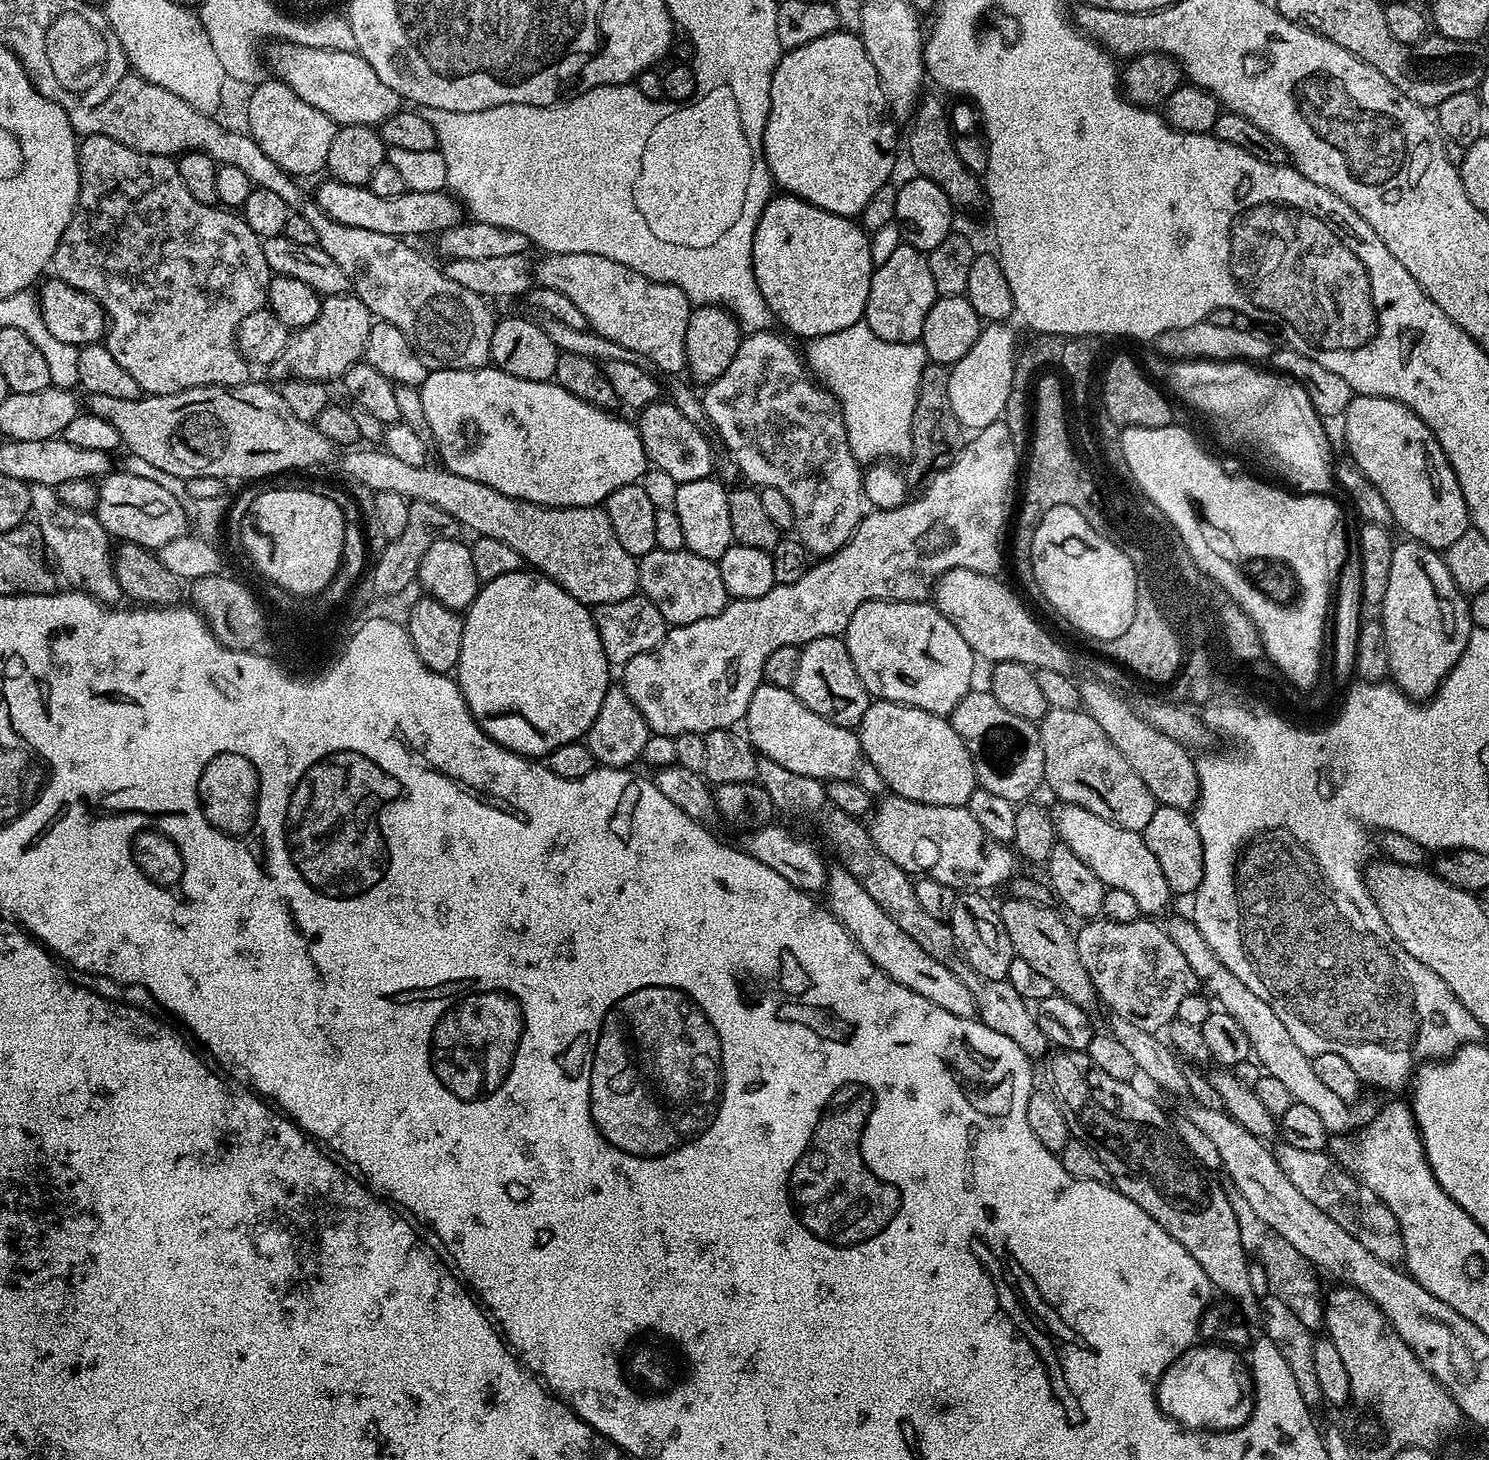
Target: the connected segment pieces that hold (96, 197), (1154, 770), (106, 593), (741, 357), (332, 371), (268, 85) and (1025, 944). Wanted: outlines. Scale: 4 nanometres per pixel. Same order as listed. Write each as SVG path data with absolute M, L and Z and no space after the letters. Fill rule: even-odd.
M94 134L93 136L85 136L79 141L78 147L80 149L80 193L78 194L78 202L76 203L76 209L74 214L70 218L70 226L66 226L66 234L62 234L62 238L58 242L58 250L54 250L52 255L52 263L50 265L55 279L66 282L70 286L74 286L78 290L82 290L86 294L90 294L99 302L104 308L105 317L108 321L106 324L106 346L110 350L110 354L114 354L114 359L117 360L118 366L123 366L124 369L129 372L134 378L134 382L138 382L141 393L149 396L161 396L162 394L178 394L182 390L190 390L191 388L197 388L198 386L206 386L207 384L225 384L226 386L238 386L245 383L249 379L248 371L250 371L250 365L239 351L234 350L234 337L238 326L244 318L249 314L254 314L254 310L265 307L268 303L268 287L273 278L273 270L271 266L266 262L266 254L262 254L262 241L259 236L254 234L254 230L250 230L250 226L246 226L243 215L237 214L235 211L229 210L223 206L217 206L216 204L203 204L198 202L198 198L194 198L194 194L190 194L190 190L186 190L185 184L182 183L182 174L178 174L176 169L176 160L167 156L155 156L154 154L146 154L145 152L139 152L134 150L130 146L126 146L122 142L118 142L114 138L109 136L103 136L102 134Z
M1100 680L1083 681L1080 684L1080 702L1083 711L1087 712L1098 726L1106 733L1106 738L1118 746L1122 758L1134 766L1134 771L1142 782L1146 782L1146 790L1154 794L1157 805L1165 808L1191 809L1200 799L1200 783L1196 760L1185 745L1174 738L1156 730L1139 711L1131 708L1114 689Z
M33 484L31 490L31 515L36 519L39 532L42 534L44 547L50 551L51 559L59 575L69 580L73 589L86 592L97 600L116 602L121 599L122 589L112 569L114 548L111 537L95 513L71 510L57 496L55 488ZM60 567L60 568L59 568ZM64 575L64 576L63 576Z
M776 330L745 335L738 354L734 354L734 362L722 370L713 384L703 389L704 410L707 423L716 427L737 470L748 479L745 481L760 488L782 490L782 495L790 501L790 510L794 510L795 535L813 557L827 558L842 550L864 521L866 499L862 465L850 450L840 401L814 379L801 349L799 352L791 344L793 341L784 336L779 336Z
M355 294L323 297L318 318L289 339L286 350L276 360L275 371L280 371L284 378L317 382L343 377L346 369L361 363L373 323L372 311Z
M265 78L251 89L248 96L249 136L262 146L262 154L270 158L280 169L293 178L323 173L328 167L330 146L334 142L337 125L322 110L314 110L310 102L304 102L282 81Z
M1008 898L1005 904L999 905L999 909L1002 926L1006 926L1006 934L1010 934L1010 946L1015 959L1027 962L1031 968L1050 978L1057 993L1074 1002L1074 1006L1082 1006L1082 1010L1089 1014L1095 1013L1098 997L1086 966L1082 966L1082 958L1078 958L1076 932L1068 929L1067 922L1055 912L1055 907Z

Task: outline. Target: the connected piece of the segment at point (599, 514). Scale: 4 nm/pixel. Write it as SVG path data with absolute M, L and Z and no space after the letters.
M364 446L361 452L352 452L356 450L348 450L344 457L340 460L340 468L346 475L352 476L352 480L356 484L361 484L364 488L369 488L369 493L385 492L386 494L402 494L409 502L421 500L422 502L430 502L430 506L438 506L438 510L446 510L446 514L450 514L450 518L454 518L465 529L468 528L472 534L476 536L485 536L486 538L498 538L498 542L506 542L506 546L514 546L514 550L518 550L518 554L523 558L525 565L531 566L535 571L543 572L544 575L550 577L558 586L562 586L562 590L566 590L566 594L570 594L574 598L578 598L578 602L595 606L598 604L609 604L610 602L622 602L626 598L637 595L640 586L640 565L637 557L631 556L626 550L626 546L622 546L622 542L618 542L618 534L614 534L614 526L610 526L610 518L604 513L603 507L594 508L548 508L545 504L535 504L534 502L526 502L518 498L510 498L506 494L498 494L498 490L494 490L490 486L482 486L482 482L474 482L474 478L462 478L462 474L454 474L448 468L437 466L432 468L428 464L422 466L410 466L406 462L401 462L399 458L394 458L394 454L381 450L376 446Z

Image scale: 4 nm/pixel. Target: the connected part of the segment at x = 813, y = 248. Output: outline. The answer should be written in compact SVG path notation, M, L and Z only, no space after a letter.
M787 194L773 195L768 201L754 230L752 273L773 317L779 323L781 320L793 337L815 338L834 334L863 321L874 271L872 244L868 240L871 240L869 233L853 217L830 214L802 198Z

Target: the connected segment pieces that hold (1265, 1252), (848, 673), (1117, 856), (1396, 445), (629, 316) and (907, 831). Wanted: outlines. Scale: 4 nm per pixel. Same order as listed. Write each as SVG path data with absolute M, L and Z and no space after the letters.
M1229 1191L1228 1201L1238 1218L1238 1230L1242 1234L1244 1251L1259 1262L1262 1270L1266 1270L1269 1293L1290 1306L1308 1328L1319 1329L1324 1319L1325 1305L1322 1303L1322 1292L1320 1296L1320 1284L1316 1281L1317 1269L1306 1258L1302 1258L1302 1254L1298 1254L1298 1250L1294 1250L1294 1246L1290 1246L1290 1242L1282 1238L1282 1234L1270 1230L1270 1226L1266 1226L1266 1222L1262 1222L1262 1218L1254 1214L1250 1202L1246 1202L1240 1192Z
M823 636L800 648L798 675L794 677L791 690L802 706L810 706L814 714L822 714L822 718L853 730L859 729L862 714L866 714L870 703L866 686L862 678L858 678L854 662L850 662L850 650L839 636Z
M1064 804L1061 809L1060 813L1055 813L1054 819L1057 837L1063 844L1070 846L1070 850L1074 850L1074 854L1098 874L1105 889L1127 890L1138 901L1145 917L1159 917L1159 912L1167 906L1168 899L1173 899L1174 893L1143 835L1114 826L1114 822L1106 822L1106 818L1098 818L1098 814L1090 814L1090 810L1082 810L1077 804Z
M1353 395L1342 423L1351 463L1378 486L1378 494L1390 506L1395 527L1400 527L1405 537L1443 550L1470 531L1466 498L1462 498L1454 470L1438 446L1438 438L1414 410L1385 396Z
M550 252L539 257L540 261L534 264L534 280L539 287L549 288L550 290L558 290L558 294L566 294L566 298L570 298L570 302L574 302L574 306L578 306L578 310L582 310L585 325L593 332L601 335L602 338L612 339L620 346L624 346L626 350L633 351L639 358L646 358L647 363L653 369L661 368L664 374L680 374L686 368L686 326L692 317L692 305L686 298L686 294L678 286L673 284L663 284L662 282L654 282L650 278L646 278L642 274L638 274L638 270L630 270L630 266L622 266L622 262L610 262L610 258L602 258L602 254L562 254L561 252Z
M891 794L884 798L875 805L867 830L874 846L903 872L929 876L957 890L988 890L984 888L1008 884L1017 875L1015 851L990 838L968 807L930 806Z

